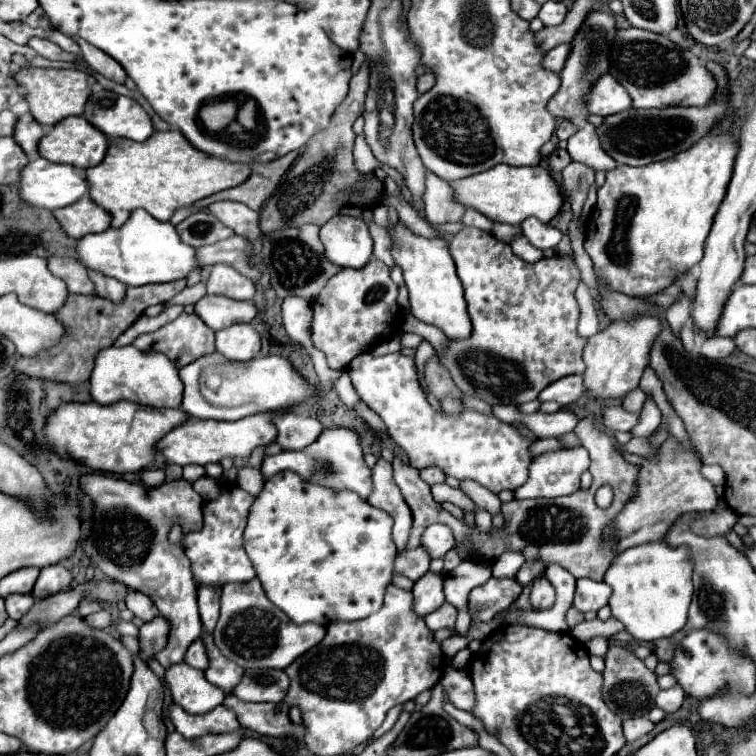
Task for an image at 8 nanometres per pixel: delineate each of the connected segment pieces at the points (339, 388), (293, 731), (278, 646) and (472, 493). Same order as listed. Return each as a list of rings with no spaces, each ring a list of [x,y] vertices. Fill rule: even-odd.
[[[343,371],[343,373],[339,375],[339,379],[335,379],[333,387],[335,387],[339,399],[341,399],[347,407],[354,408],[361,401],[359,395],[357,395],[357,391],[355,391],[353,385],[351,385],[351,379],[349,379],[347,371]]]
[[[227,695],[223,701],[235,715],[241,727],[257,731],[267,737],[287,737],[293,735],[299,741],[303,739],[303,725],[293,725],[287,711],[289,707],[281,703],[245,703],[235,695]],[[277,709],[277,713],[275,713]]]
[[[255,577],[247,583],[227,583],[221,595],[221,617],[213,631],[219,651],[243,669],[285,669],[299,655],[321,643],[325,627],[317,623],[297,625],[267,599],[261,581]]]
[[[465,479],[465,481],[459,483],[459,489],[461,489],[463,493],[467,493],[467,495],[473,499],[475,505],[487,509],[491,515],[501,511],[501,501],[499,501],[499,497],[497,497],[493,491],[481,487],[479,483],[473,483],[471,479]]]

